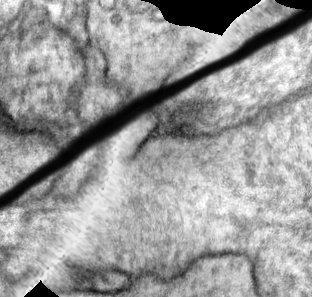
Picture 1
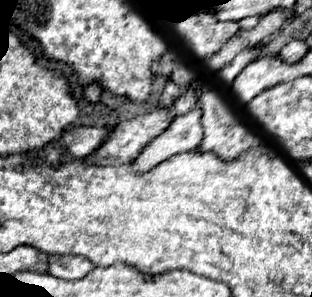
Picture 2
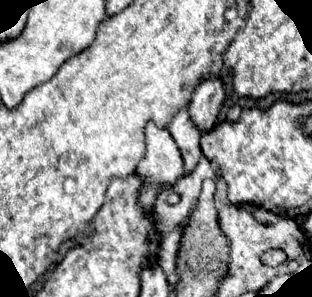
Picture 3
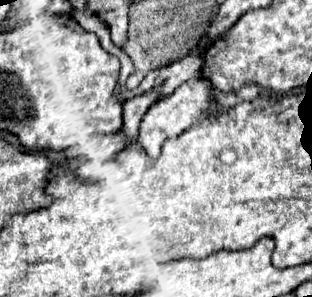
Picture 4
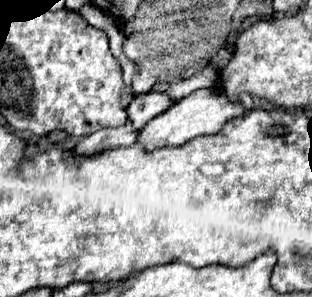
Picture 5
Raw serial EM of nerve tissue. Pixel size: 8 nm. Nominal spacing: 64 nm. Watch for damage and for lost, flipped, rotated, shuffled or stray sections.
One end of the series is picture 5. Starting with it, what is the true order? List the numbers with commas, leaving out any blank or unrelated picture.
5, 4, 3, 2, 1

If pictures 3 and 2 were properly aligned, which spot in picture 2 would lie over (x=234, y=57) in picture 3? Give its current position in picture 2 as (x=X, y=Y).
(x=43, y=135)

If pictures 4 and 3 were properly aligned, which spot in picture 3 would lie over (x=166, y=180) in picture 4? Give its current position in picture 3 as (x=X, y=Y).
(x=127, y=119)

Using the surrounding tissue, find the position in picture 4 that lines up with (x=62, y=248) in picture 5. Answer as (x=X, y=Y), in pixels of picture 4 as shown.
(x=71, y=265)

